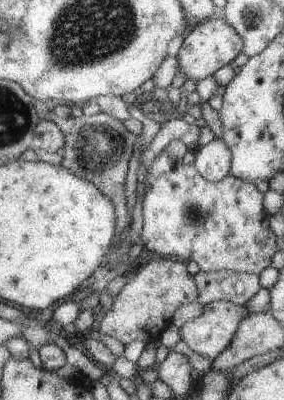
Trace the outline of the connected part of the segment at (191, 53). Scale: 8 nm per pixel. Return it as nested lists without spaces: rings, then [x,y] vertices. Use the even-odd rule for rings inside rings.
[[[212,19],[200,21],[189,29],[174,48],[174,55],[178,58],[180,69],[187,78],[198,81],[213,76],[225,64],[231,64],[243,50],[243,45],[243,39],[225,19]]]

